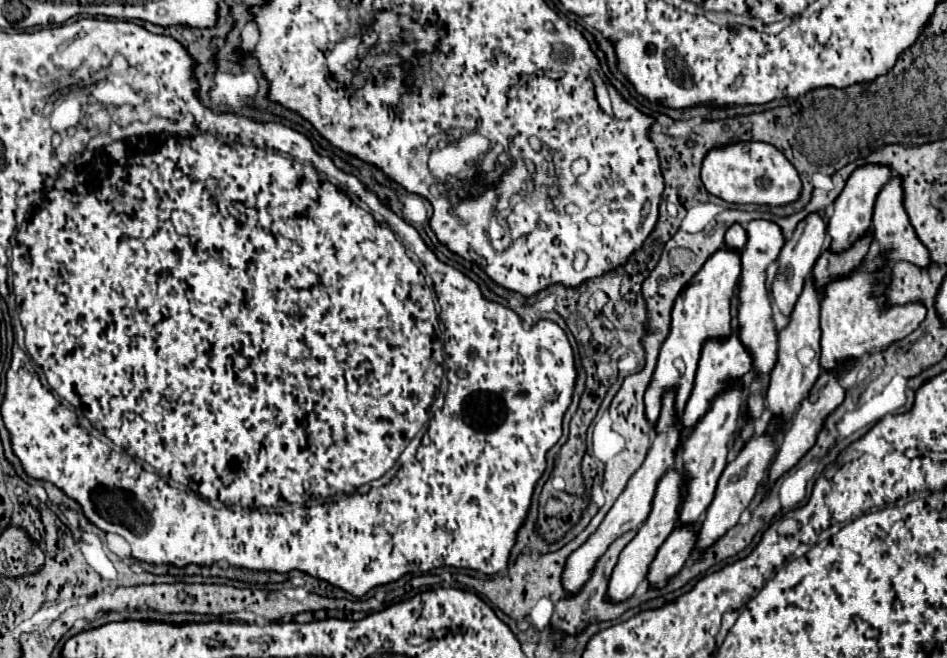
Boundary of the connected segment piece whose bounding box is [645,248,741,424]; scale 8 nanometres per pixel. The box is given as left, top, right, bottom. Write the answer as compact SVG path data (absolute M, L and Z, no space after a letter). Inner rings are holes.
M719 248L715 254L707 258L703 268L689 280L687 288L677 296L673 310L671 310L671 328L669 336L665 338L657 370L653 376L653 384L645 392L645 414L649 422L657 422L659 408L661 408L661 396L669 388L677 388L677 412L681 414L685 408L685 400L689 398L689 392L693 388L697 364L701 358L701 348L707 338L717 336L729 336L729 328L733 328L731 322L731 298L733 290L741 276L741 256L737 250Z

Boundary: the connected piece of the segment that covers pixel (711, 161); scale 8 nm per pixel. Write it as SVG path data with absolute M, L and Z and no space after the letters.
M735 142L711 148L701 166L701 180L709 194L733 204L781 206L801 192L801 180L793 164L769 142Z

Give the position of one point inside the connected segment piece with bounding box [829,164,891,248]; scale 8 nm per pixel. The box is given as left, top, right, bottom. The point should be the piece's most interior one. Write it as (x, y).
(853, 211)

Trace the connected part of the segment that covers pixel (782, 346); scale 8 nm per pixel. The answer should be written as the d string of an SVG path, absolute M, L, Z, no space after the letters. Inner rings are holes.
M807 278L805 288L791 312L789 324L779 332L779 342L777 342L777 362L769 374L769 388L767 388L767 404L775 416L781 416L785 422L791 420L793 412L799 408L799 402L805 398L809 388L815 384L817 376L821 374L821 364L819 364L819 340L821 340L821 330L819 330L819 306L821 298L815 288L815 280ZM809 346L813 348L815 356L803 364L799 360L799 352Z

